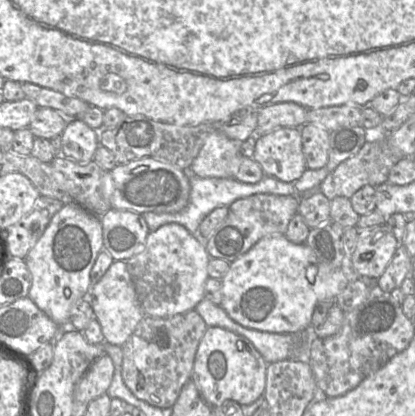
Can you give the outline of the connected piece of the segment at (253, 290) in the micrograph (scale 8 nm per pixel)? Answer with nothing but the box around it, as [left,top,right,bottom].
[221,234,351,334]

